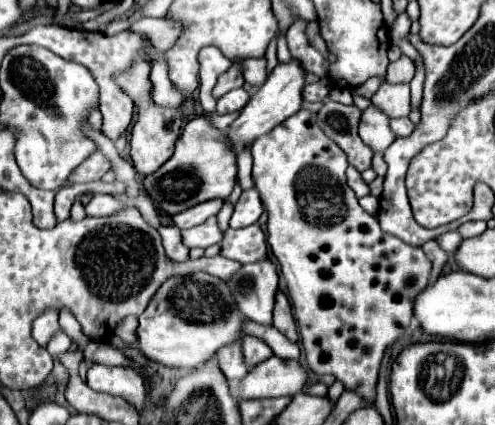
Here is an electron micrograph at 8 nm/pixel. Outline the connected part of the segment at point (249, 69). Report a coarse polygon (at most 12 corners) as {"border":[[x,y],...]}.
{"border":[[266,58],[242,60],[242,76],[252,86],[268,78]]}

